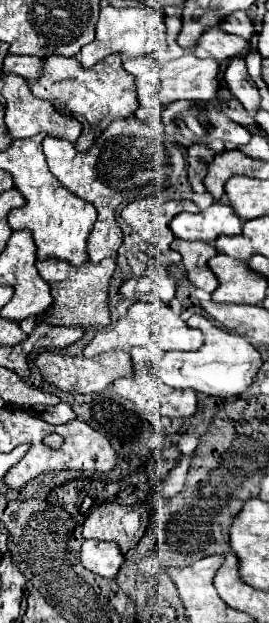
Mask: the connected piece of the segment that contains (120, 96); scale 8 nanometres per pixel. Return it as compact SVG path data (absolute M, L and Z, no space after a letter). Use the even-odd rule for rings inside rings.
M115 53L111 57L105 57L91 69L83 69L75 57L63 57L63 55L51 55L41 61L43 61L43 71L41 77L31 85L31 91L35 93L35 97L49 99L51 103L55 103L59 111L83 123L83 133L75 143L79 151L89 149L93 141L99 137L99 133L111 121L131 117L139 107L133 77L123 69L121 54Z

